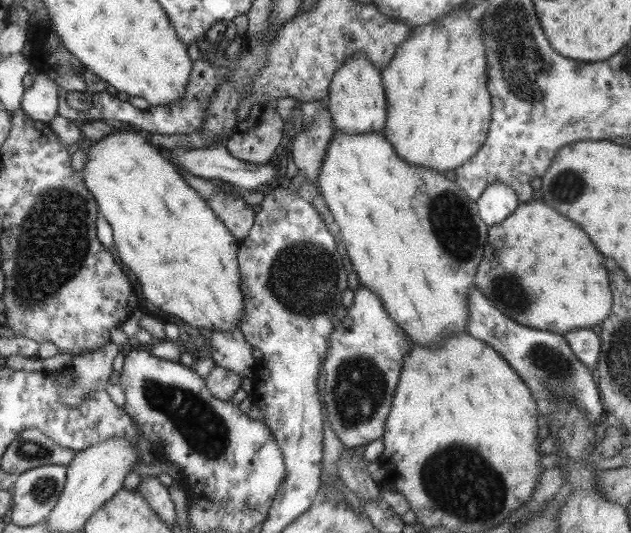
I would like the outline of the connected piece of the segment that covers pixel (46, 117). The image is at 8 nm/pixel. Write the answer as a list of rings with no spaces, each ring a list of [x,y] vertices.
[[[32,67],[28,74],[32,77],[32,84],[23,92],[20,110],[27,118],[48,123],[58,115],[57,84]]]

